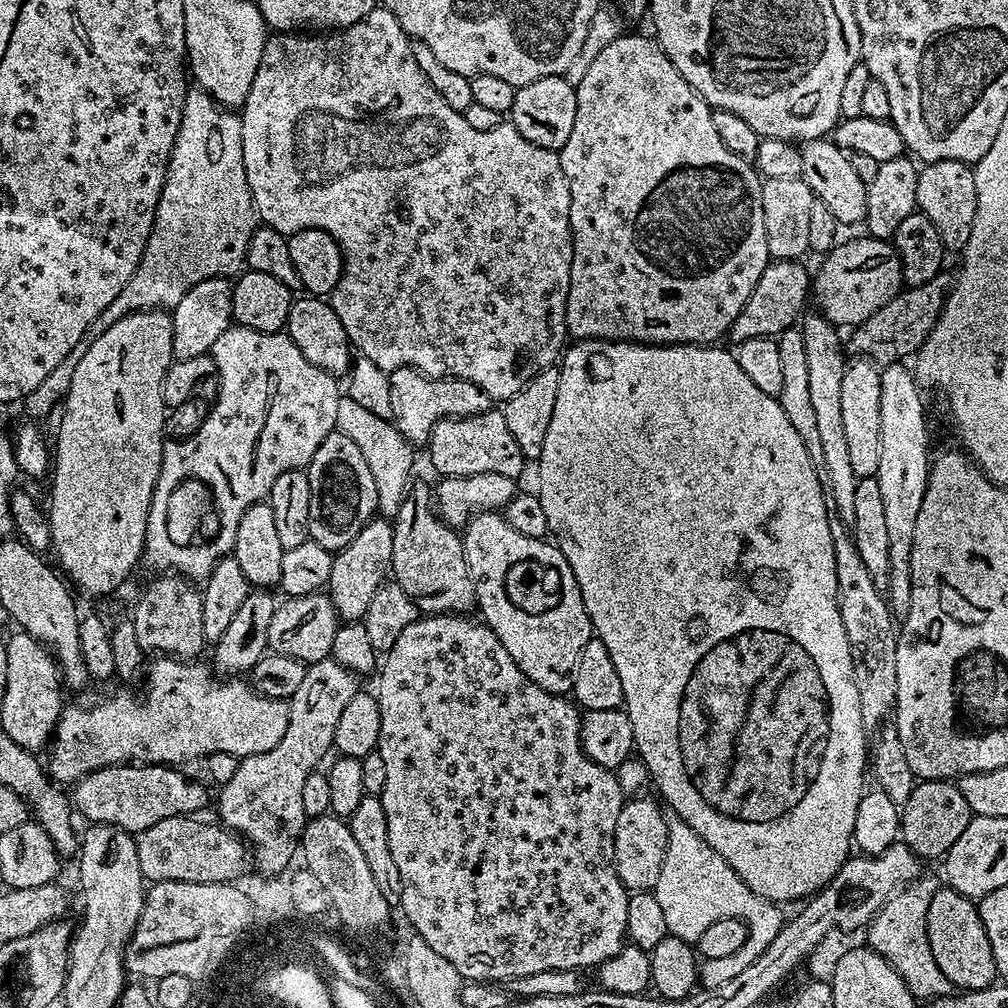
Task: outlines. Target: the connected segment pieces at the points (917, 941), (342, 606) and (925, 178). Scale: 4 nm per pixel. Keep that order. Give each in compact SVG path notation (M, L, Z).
M927 876L921 877L919 882L901 889L884 904L877 912L872 923L866 930L867 943L872 951L886 958L896 972L906 983L907 989L918 1000L933 1000L938 997L953 995L954 989L949 979L934 959L930 950L928 923L930 900L933 898L939 883Z
M373 518L366 526L362 526L358 538L354 538L350 546L333 555L326 592L332 597L332 605L341 621L363 621L374 594L378 594L380 587L389 579L393 546L391 523L387 519Z
M943 160L924 164L918 171L918 198L916 207L938 230L938 238L945 249L963 250L970 242L970 230L974 230L974 218L978 210L978 186L973 165Z

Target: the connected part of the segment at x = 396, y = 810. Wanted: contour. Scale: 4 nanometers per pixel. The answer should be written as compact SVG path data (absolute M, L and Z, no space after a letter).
M464 614L429 615L427 617L428 632L421 634L420 648L404 648L405 646L400 646L395 649L396 688L389 690L388 704L386 700L380 706L382 730L378 734L378 751L382 758L382 763L386 766L386 786L380 792L379 797L382 802L382 810L386 810L386 826L390 833L390 851L394 854L394 863L398 866L398 874L402 882L400 903L398 905L399 911L410 922L410 926L414 928L416 934L420 935L423 941L430 946L430 949L446 958L447 962L450 962L458 974L468 982L496 982L494 980L505 982L510 979L524 978L527 975L540 974L543 971L585 970L584 968L592 967L592 969L595 969L622 951L628 940L626 902L630 893L628 889L622 886L622 882L618 878L618 870L612 864L614 862L614 826L618 826L618 814L622 810L626 799L624 787L618 782L613 769L598 766L598 762L594 762L584 753L584 747L580 741L581 709L567 695L547 692L542 690L542 686L530 682L530 678L526 678L526 674L522 674L522 670L518 670L514 658L510 658L510 654L506 654L506 646L502 646L502 642L498 642L498 638L488 628L487 624L479 619L476 619L477 621L468 619L472 618Z

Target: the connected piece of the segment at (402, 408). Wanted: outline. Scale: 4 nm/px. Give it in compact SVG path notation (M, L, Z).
M399 368L388 373L390 382L390 406L392 420L402 438L412 446L427 445L434 426L440 420L461 420L493 411L494 402L486 390L474 386L474 382L459 380L453 376L428 376L417 368Z

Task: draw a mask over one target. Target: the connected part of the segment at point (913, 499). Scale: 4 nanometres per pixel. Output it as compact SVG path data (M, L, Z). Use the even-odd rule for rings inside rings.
M907 363L883 365L880 368L880 385L882 404L878 406L878 411L882 430L878 438L882 438L882 451L875 478L878 491L882 493L890 550L890 582L886 599L893 617L902 618L910 610L914 526L918 523L918 509L922 506L928 485L928 422L924 418L924 402L920 398L921 385Z

